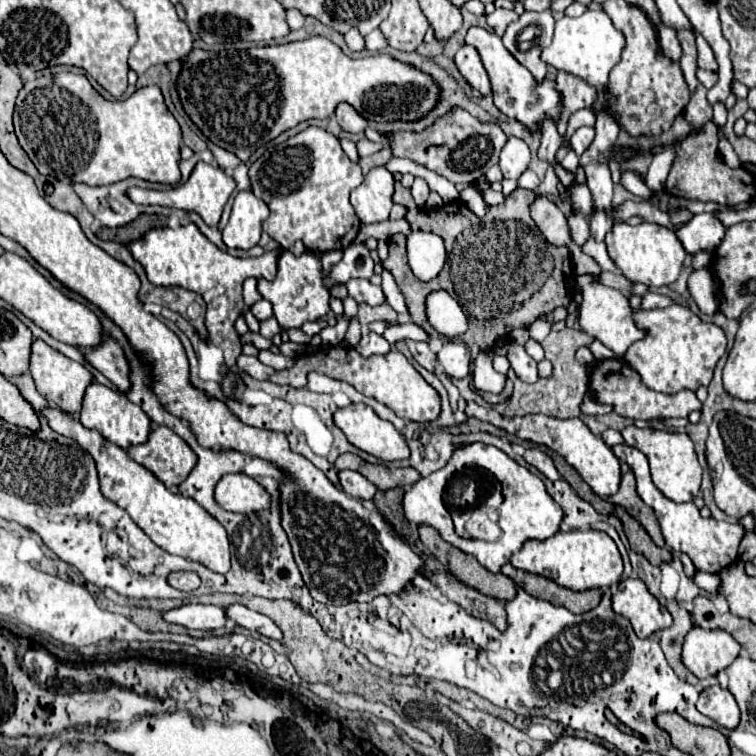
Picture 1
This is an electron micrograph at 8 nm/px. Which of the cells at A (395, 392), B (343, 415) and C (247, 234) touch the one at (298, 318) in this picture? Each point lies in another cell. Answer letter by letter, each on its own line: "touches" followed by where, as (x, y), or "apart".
A: apart
B: apart
C: apart

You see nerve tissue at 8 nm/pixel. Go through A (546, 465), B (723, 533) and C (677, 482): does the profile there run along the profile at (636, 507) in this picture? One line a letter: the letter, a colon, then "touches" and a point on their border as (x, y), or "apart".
A: apart
B: touches (650, 507)
C: apart

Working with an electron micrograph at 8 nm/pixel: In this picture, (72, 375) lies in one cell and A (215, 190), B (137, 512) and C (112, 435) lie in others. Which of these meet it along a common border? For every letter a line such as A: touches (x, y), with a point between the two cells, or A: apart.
A: apart
B: touches (60, 409)
C: touches (83, 395)

